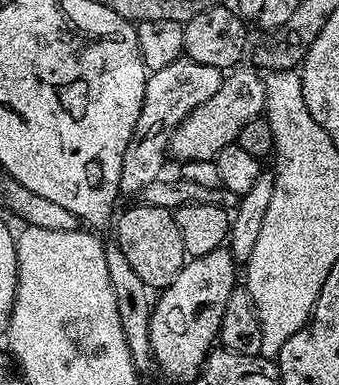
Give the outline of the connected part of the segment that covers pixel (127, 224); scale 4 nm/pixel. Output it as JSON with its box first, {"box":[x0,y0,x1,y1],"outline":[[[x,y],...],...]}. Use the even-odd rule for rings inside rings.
{"box":[116,203,188,291],"outline":[[[138,203],[122,215],[119,214],[116,240],[124,259],[132,266],[132,274],[144,279],[151,290],[161,291],[176,279],[176,275],[186,264],[188,254],[184,239],[180,239],[180,227],[176,226],[173,212],[169,209]]]}

